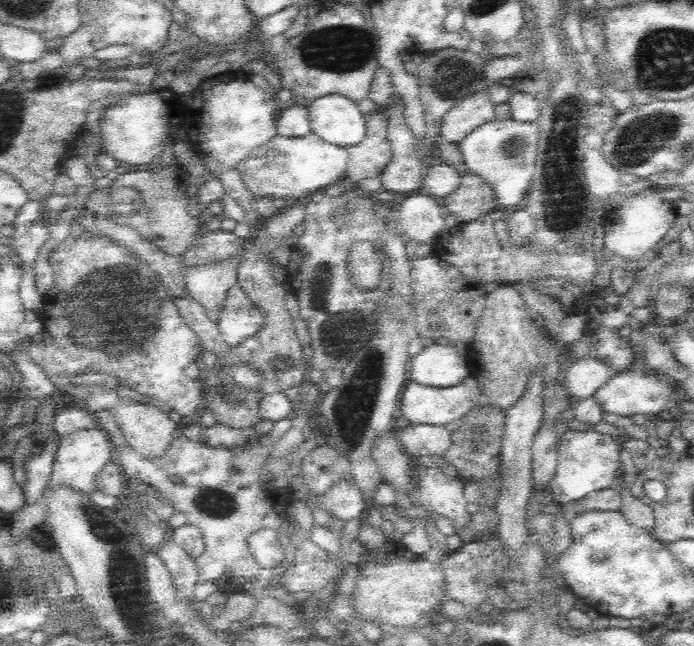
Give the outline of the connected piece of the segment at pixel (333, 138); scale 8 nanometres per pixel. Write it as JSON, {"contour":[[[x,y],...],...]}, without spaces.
{"contour":[[[322,96],[308,104],[310,130],[328,144],[356,146],[366,134],[366,114],[346,96]]]}

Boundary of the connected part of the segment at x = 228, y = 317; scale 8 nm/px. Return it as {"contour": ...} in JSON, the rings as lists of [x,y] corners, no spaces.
{"contour":[[[232,286],[218,316],[218,326],[224,334],[224,340],[234,348],[246,338],[256,336],[256,332],[264,328],[264,322],[264,310],[260,310],[240,286]]]}

